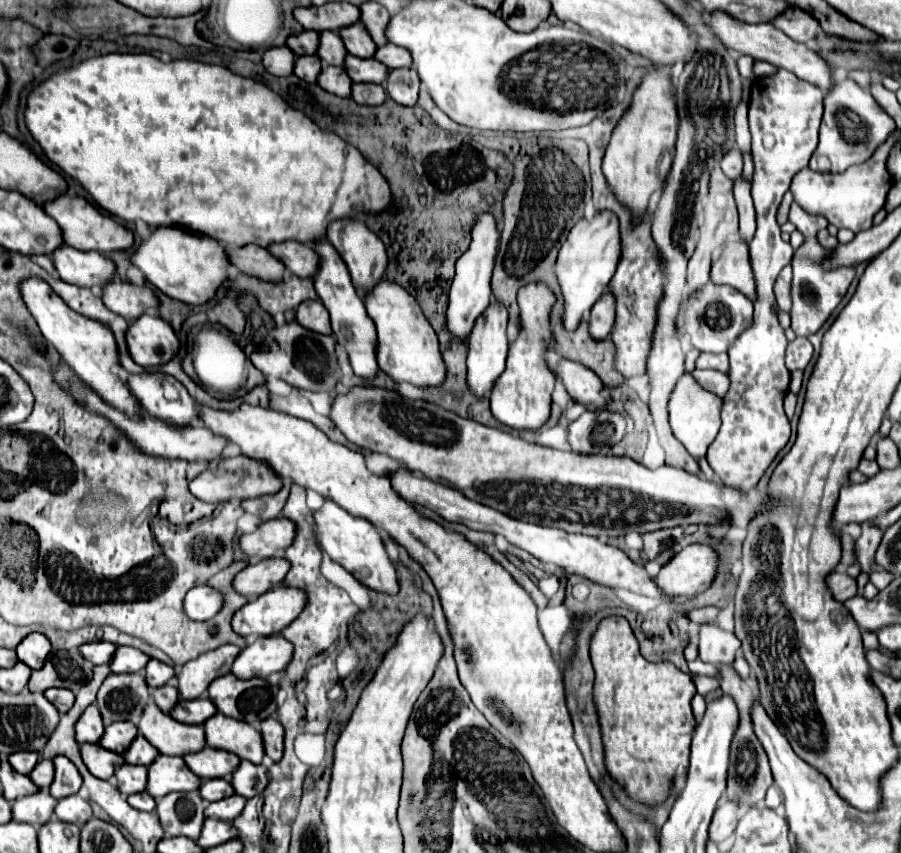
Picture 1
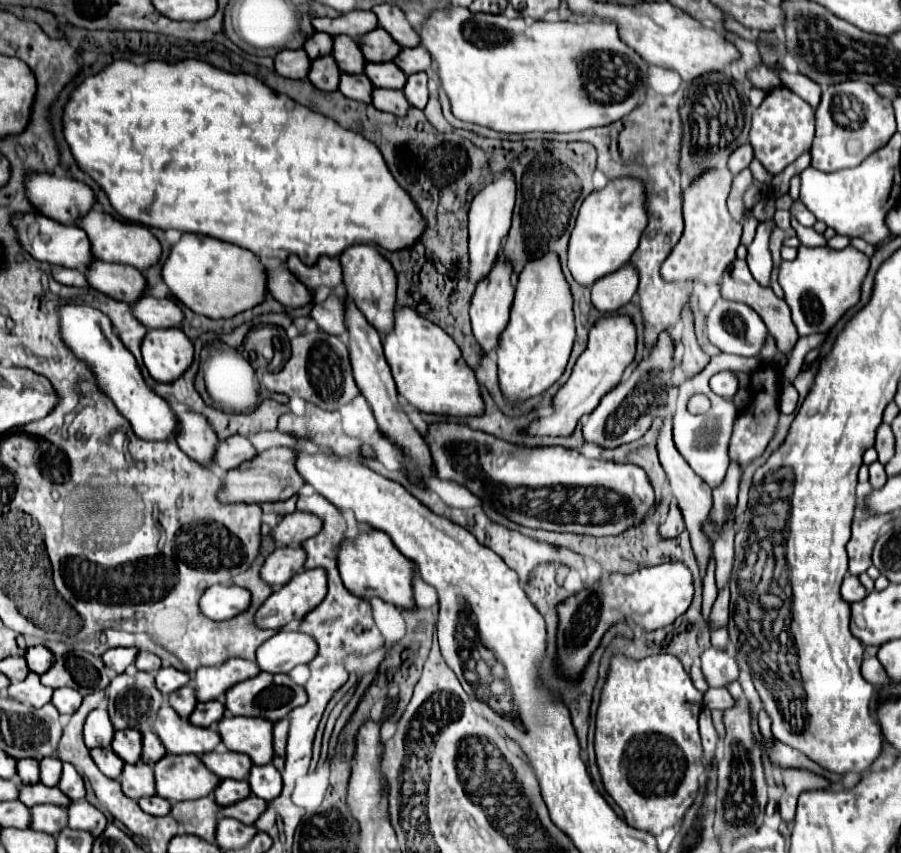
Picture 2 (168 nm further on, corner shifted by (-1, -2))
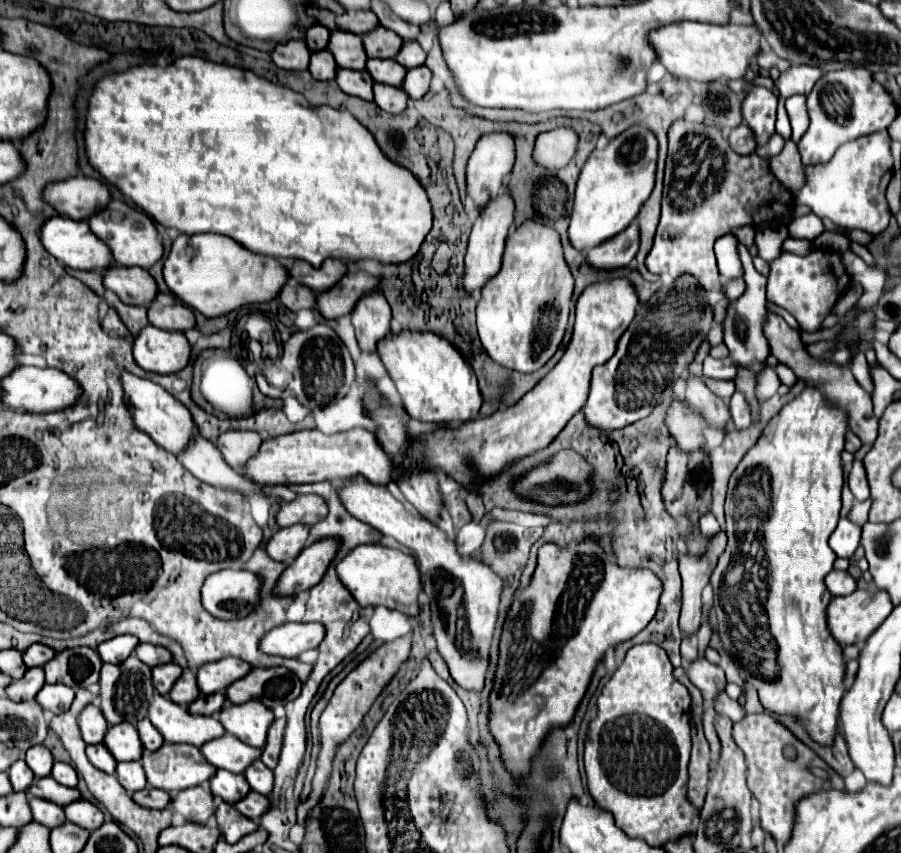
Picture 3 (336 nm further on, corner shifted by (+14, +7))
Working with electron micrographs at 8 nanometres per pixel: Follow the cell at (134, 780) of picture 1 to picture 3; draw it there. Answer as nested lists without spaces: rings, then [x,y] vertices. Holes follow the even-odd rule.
[[[130,761],[130,763],[118,763],[116,767],[116,777],[120,785],[126,791],[138,791],[146,787],[146,775],[140,765],[140,761]]]

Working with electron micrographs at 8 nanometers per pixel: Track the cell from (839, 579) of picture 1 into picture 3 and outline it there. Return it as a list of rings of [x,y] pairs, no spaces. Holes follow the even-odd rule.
[[[830,571],[826,577],[826,587],[830,589],[830,593],[836,595],[850,595],[856,591],[856,581],[848,571]]]

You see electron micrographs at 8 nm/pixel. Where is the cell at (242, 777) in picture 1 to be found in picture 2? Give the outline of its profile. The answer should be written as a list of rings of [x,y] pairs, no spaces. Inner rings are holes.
[[[273,764],[267,766],[253,766],[247,778],[251,792],[263,800],[273,800],[281,794],[281,774]]]

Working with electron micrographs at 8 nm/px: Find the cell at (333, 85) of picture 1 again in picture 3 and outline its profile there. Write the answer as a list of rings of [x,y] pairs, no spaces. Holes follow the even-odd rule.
[[[338,69],[336,83],[338,83],[340,89],[342,89],[344,93],[348,93],[348,95],[360,97],[360,99],[364,99],[364,101],[374,101],[374,93],[372,93],[374,79],[370,77],[368,71]]]

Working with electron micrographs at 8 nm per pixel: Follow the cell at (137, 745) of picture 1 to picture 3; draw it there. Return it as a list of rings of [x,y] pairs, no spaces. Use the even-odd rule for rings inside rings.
[[[148,719],[140,721],[140,723],[136,725],[136,729],[138,729],[140,739],[142,739],[142,743],[144,743],[144,747],[146,747],[148,751],[156,751],[156,749],[162,747],[164,739],[162,739],[160,731],[158,731],[158,729],[148,721]]]

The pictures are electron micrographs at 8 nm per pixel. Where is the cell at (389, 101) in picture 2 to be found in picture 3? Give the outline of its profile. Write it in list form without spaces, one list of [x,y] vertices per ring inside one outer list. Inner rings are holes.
[[[374,85],[374,103],[380,105],[380,109],[384,109],[386,113],[402,113],[408,107],[408,93],[404,93],[404,89],[400,87],[392,87],[392,85]]]

